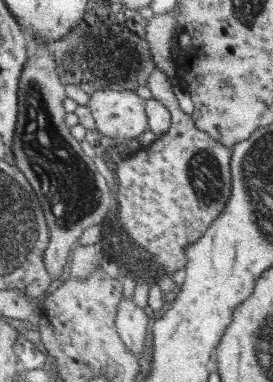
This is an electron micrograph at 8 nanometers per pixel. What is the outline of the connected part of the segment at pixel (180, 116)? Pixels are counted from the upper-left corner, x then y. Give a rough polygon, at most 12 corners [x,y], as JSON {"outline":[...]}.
{"outline":[[147,87],[172,125],[117,164],[125,232],[163,298],[226,209],[232,147]]}

